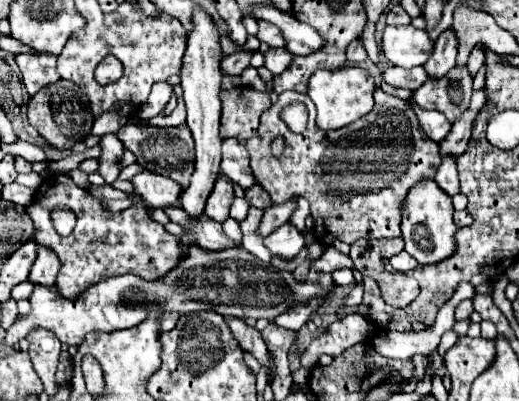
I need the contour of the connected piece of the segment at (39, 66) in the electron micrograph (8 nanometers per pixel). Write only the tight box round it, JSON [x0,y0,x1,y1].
[16,53,60,97]

